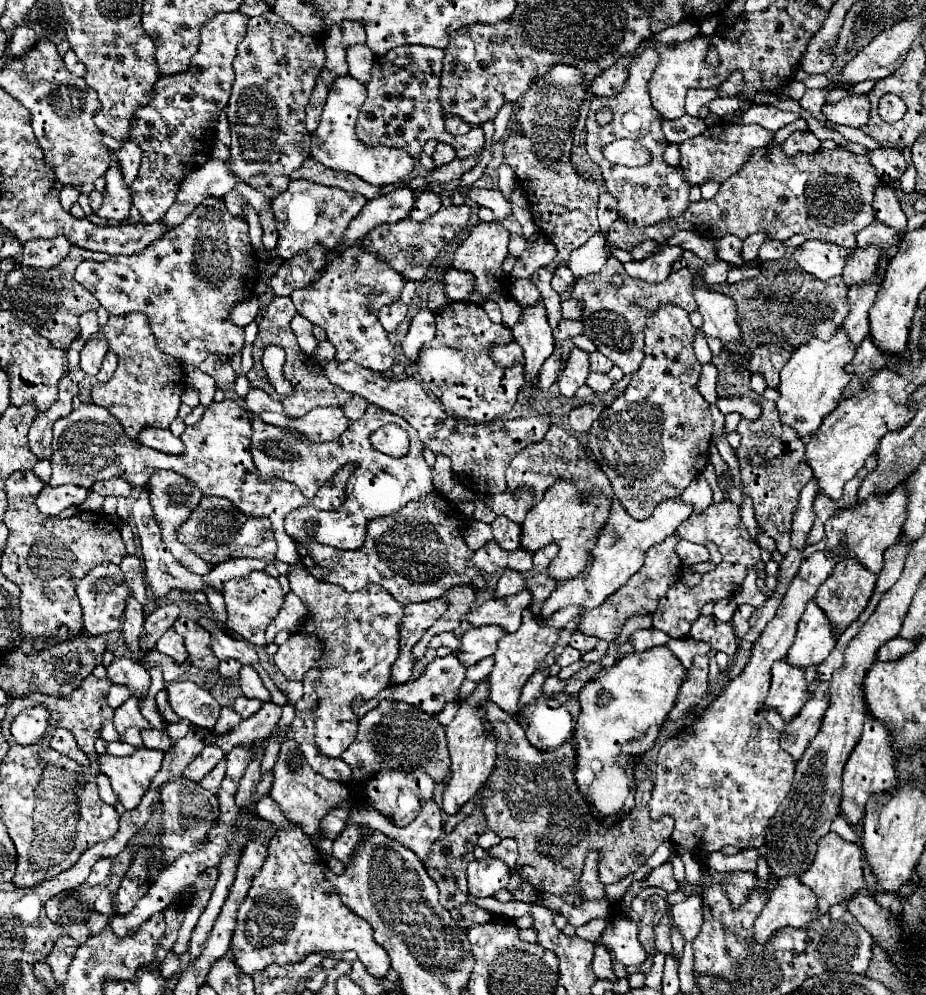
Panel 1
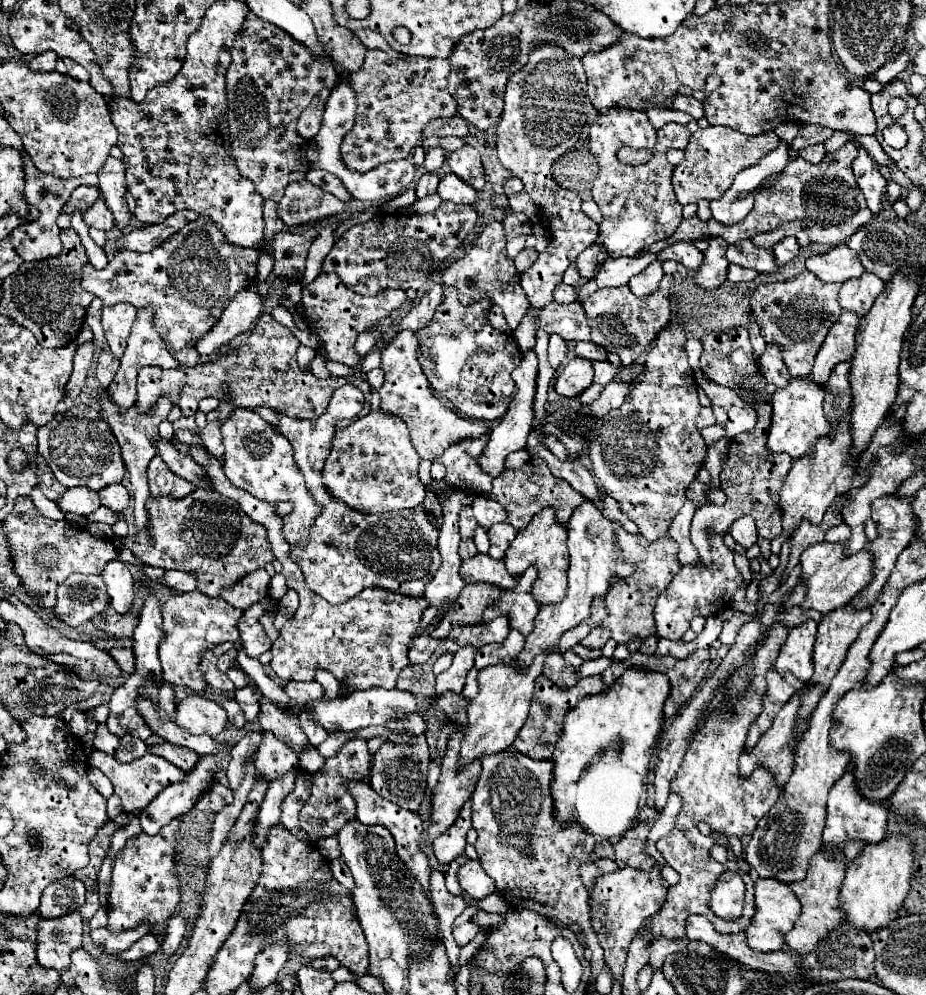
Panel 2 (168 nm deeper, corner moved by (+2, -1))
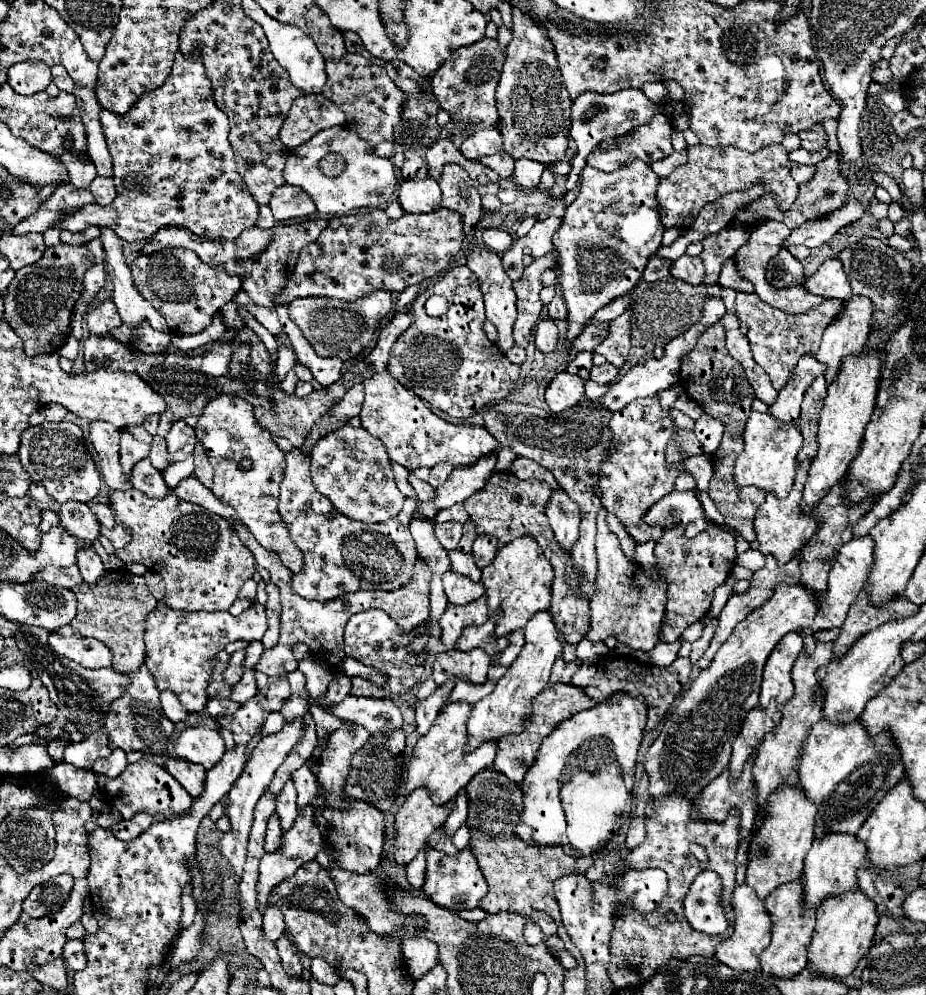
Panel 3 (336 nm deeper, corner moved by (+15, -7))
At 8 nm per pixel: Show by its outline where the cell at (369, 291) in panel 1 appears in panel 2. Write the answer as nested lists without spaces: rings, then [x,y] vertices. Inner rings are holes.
[[[318,275],[310,285],[302,289],[304,317],[310,325],[308,329],[324,341],[330,361],[338,361],[348,367],[358,367],[358,361],[360,361],[360,357],[354,353],[356,337],[364,331],[372,331],[380,319],[388,317],[404,301],[406,301],[406,293],[402,289],[384,289],[374,297],[364,297],[346,289],[346,285],[342,285],[334,275],[330,277]]]

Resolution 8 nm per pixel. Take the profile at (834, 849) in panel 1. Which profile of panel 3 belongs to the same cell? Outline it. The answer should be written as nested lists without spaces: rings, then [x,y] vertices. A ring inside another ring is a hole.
[[[797,879],[793,883],[777,887],[765,899],[765,907],[773,919],[771,945],[761,953],[761,969],[767,975],[793,977],[807,967],[807,947],[809,939],[813,937],[813,915],[817,911],[805,911],[805,907],[801,907],[801,895],[801,879]]]

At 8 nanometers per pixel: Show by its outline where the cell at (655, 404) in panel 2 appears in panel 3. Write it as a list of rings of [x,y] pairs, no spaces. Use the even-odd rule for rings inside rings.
[[[659,397],[635,399],[621,411],[615,411],[609,421],[609,429],[613,433],[613,451],[609,451],[605,463],[601,463],[597,495],[601,499],[601,505],[623,521],[623,525],[637,543],[645,543],[649,539],[657,541],[661,537],[661,527],[649,527],[647,523],[641,523],[641,519],[653,503],[657,503],[675,489],[675,479],[683,469],[681,461],[669,463],[665,457],[669,437],[673,437],[677,431],[669,411],[671,409],[663,409],[659,405]]]

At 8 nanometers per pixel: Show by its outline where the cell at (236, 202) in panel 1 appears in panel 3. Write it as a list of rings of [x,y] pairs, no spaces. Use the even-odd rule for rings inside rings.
[[[195,47],[191,55],[183,55],[179,51],[167,81],[161,87],[141,95],[141,99],[125,115],[101,109],[99,119],[109,153],[113,157],[113,173],[115,177],[127,177],[127,185],[125,181],[121,183],[117,199],[111,205],[85,205],[77,213],[57,223],[59,229],[83,231],[89,225],[111,227],[121,239],[137,241],[151,239],[161,227],[179,225],[189,227],[201,239],[237,239],[241,231],[255,225],[259,217],[259,205],[241,187],[241,177],[235,169],[235,155],[227,137],[229,119],[215,105],[213,89],[209,77],[205,75],[205,65],[201,63],[199,47]]]

